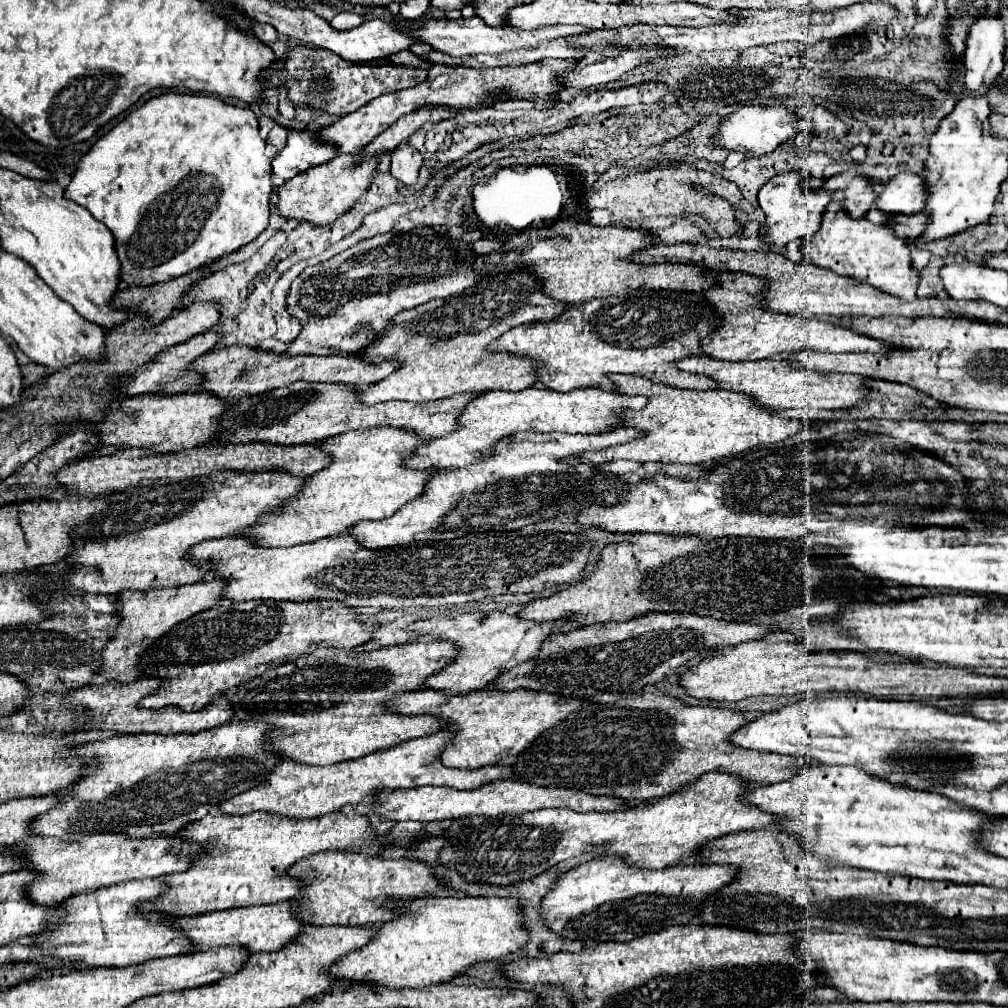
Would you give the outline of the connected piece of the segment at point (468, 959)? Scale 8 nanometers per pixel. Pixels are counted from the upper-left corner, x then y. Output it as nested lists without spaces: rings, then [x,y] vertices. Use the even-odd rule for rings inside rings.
[[[425,897],[415,899],[403,907],[399,919],[381,925],[379,935],[365,947],[345,955],[331,971],[345,981],[357,983],[377,983],[385,987],[431,987],[449,983],[453,977],[463,975],[469,967],[485,961],[503,959],[521,951],[529,943],[529,929],[525,927],[523,901],[515,897]]]

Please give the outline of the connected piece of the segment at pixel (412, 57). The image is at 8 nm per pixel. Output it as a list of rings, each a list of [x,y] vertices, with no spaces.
[[[399,51],[399,53],[391,55],[389,61],[391,63],[399,63],[399,65],[407,65],[407,67],[425,67],[425,69],[429,69],[433,65],[433,63],[417,57],[413,51]]]

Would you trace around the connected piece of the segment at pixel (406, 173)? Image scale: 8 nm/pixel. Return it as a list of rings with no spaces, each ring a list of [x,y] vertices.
[[[401,143],[391,153],[391,175],[405,185],[417,183],[421,165],[423,165],[421,153],[415,147],[411,147],[409,143]]]

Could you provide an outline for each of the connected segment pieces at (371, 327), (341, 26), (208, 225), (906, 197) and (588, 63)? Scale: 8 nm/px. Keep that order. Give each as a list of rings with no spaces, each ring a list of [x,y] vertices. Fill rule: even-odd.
[[[417,227],[407,233],[383,233],[371,239],[359,241],[347,251],[307,267],[291,285],[287,295],[287,309],[303,325],[301,335],[291,343],[287,355],[355,355],[387,327],[387,323],[403,309],[411,309],[431,299],[445,299],[459,295],[461,291],[479,283],[475,259],[479,255],[467,245],[459,249],[451,247],[451,239],[445,233],[437,233],[431,227]]]
[[[343,11],[343,13],[339,13],[339,15],[335,15],[335,17],[333,17],[331,27],[333,27],[333,29],[337,29],[337,31],[347,31],[347,29],[355,29],[355,27],[359,27],[361,23],[363,23],[363,19],[361,19],[359,15]]]
[[[163,93],[149,101],[145,101],[139,109],[131,111],[123,121],[119,121],[107,135],[103,135],[91,149],[85,153],[77,165],[77,171],[65,189],[65,197],[75,201],[77,205],[85,207],[97,221],[105,223],[115,237],[115,249],[121,261],[121,281],[127,285],[153,285],[161,281],[169,281],[173,277],[191,273],[193,269],[211,263],[227,253],[241,249],[243,245],[251,243],[269,223],[269,197],[273,193],[271,183],[271,161],[265,157],[265,141],[259,137],[257,117],[249,107],[235,107],[227,105],[217,97],[211,95],[189,95],[189,93]]]
[[[915,173],[895,175],[877,199],[877,207],[885,213],[921,213],[923,203],[927,203],[927,189],[923,187],[923,177]]]
[[[625,49],[615,59],[605,59],[599,53],[587,53],[577,69],[565,77],[565,87],[589,89],[621,79],[623,73],[641,67],[643,63],[655,63],[659,59],[671,59],[671,51],[631,51]]]

